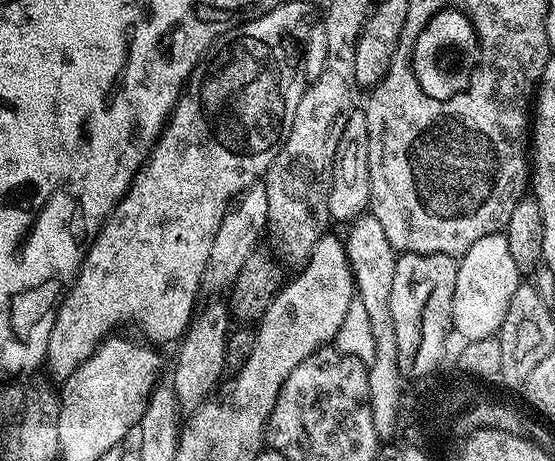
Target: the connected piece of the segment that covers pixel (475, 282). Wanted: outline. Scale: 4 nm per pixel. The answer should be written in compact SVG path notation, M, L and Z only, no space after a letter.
M504 232L486 234L486 238L478 238L470 250L466 250L458 260L458 278L454 282L454 302L452 303L452 328L465 341L490 338L499 333L502 322L506 318L506 310L510 306L510 298L514 298L514 290L522 283L522 273L514 266L514 258L510 258L510 246L506 246Z

